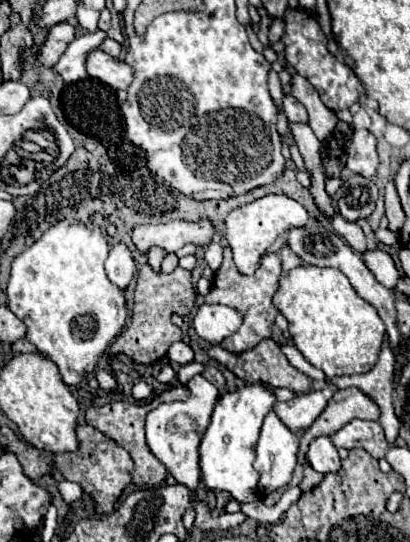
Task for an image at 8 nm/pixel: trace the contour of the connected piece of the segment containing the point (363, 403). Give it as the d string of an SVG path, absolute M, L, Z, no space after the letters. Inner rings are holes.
M355 387L341 389L329 399L327 409L315 419L315 423L303 433L301 443L299 443L297 467L295 467L293 479L291 479L291 487L299 485L301 479L303 479L303 459L305 459L305 453L307 453L307 447L309 447L311 439L315 439L319 435L331 437L335 431L339 431L341 427L345 427L353 419L373 419L373 421L377 421L379 419L379 409L359 389L355 389Z

